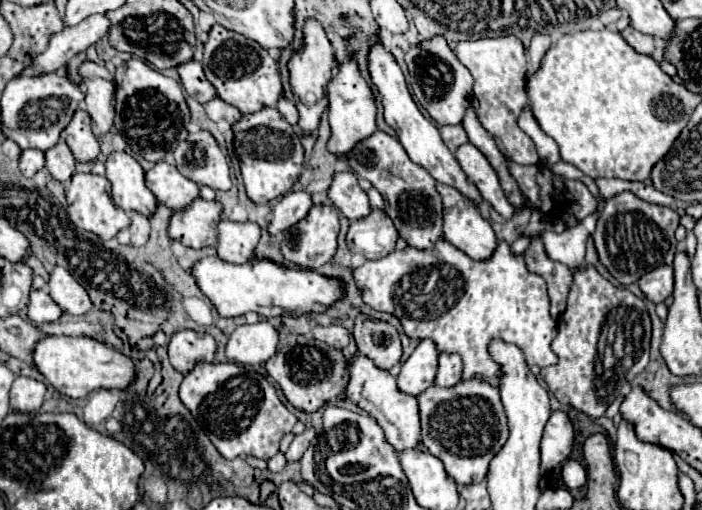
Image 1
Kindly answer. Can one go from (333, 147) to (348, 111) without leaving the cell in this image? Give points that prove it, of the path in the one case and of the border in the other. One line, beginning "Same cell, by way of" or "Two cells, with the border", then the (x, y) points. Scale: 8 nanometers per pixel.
Same cell, by way of (341, 128)

